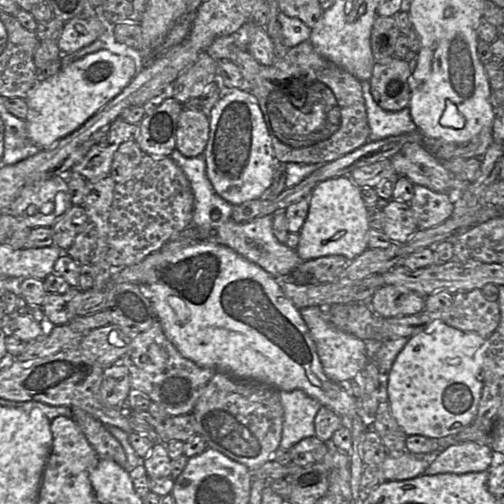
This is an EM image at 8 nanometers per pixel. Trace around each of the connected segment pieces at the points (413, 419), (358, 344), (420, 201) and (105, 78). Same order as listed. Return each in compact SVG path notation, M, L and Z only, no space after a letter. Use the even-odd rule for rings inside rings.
M445 323L432 324L408 339L392 364L387 384L387 402L392 416L407 436L441 439L456 435L474 421L483 388L484 341L477 333L461 331Z
M305 307L300 309L300 313L314 341L325 375L335 383L350 381L358 377L367 363L365 341L333 326L320 307Z
M414 185L414 195L409 205L418 230L436 227L448 220L454 209L454 197L448 192L435 192L427 187Z
M101 49L61 68L49 79L38 80L25 99L28 106L25 120L28 138L40 149L49 149L79 129L114 99L136 74L137 68L131 58Z

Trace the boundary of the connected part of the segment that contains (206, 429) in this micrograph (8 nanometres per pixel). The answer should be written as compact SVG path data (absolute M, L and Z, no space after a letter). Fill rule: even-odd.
M216 372L198 398L192 413L164 420L153 418L147 411L130 411L126 415L128 419L150 425L164 444L175 440L186 442L195 435L200 436L207 448L221 452L248 469L257 468L271 460L272 454L279 448L284 415L279 392L257 381L236 379Z

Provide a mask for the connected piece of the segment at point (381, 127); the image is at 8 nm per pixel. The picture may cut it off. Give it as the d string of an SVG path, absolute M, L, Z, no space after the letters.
M362 81L361 88L370 128L369 141L418 131L408 107L397 112L385 111L375 103L369 81Z

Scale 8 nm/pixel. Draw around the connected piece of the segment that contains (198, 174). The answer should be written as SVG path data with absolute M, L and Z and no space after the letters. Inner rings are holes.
M177 149L171 159L183 170L194 196L192 224L201 230L208 230L210 239L227 246L250 262L260 266L276 279L285 279L304 262L293 250L280 243L273 234L273 215L254 219L247 223L235 223L232 218L233 205L221 198L214 190L206 173L204 153L192 158L183 156Z

